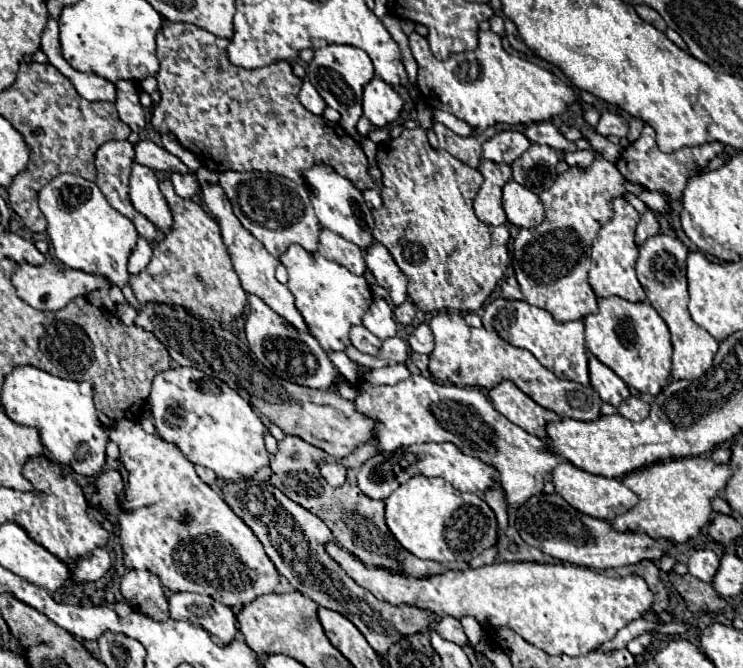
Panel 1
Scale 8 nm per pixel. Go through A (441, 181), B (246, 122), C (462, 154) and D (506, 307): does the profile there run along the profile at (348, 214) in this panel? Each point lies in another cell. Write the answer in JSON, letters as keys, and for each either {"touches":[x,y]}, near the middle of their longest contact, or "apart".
{"A":{"touches":[373,226]},"B":{"touches":[333,171]},"C":"apart","D":"apart"}

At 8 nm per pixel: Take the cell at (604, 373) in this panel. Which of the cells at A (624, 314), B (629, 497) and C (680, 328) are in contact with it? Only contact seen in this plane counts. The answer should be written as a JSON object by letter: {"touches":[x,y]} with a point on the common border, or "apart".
{"A":{"touches":[610,369]},"B":"apart","C":"apart"}

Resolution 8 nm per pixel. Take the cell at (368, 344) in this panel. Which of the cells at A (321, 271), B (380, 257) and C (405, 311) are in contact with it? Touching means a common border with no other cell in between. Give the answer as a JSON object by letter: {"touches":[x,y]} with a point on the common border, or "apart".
{"A":{"touches":[350,329]},"B":"apart","C":"apart"}

